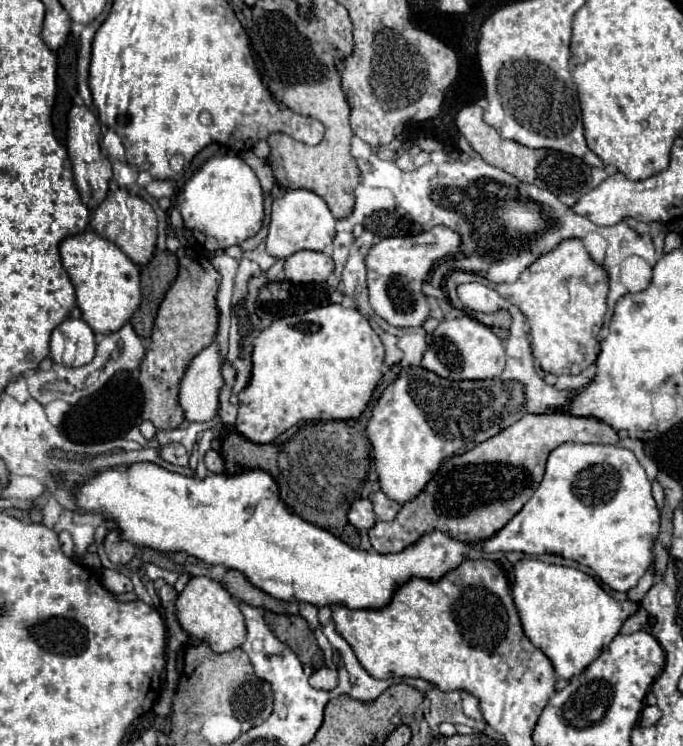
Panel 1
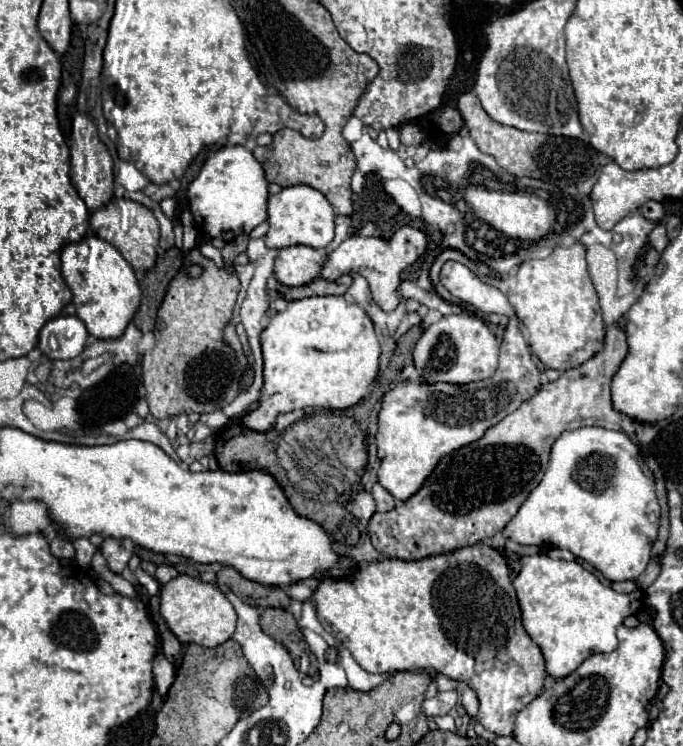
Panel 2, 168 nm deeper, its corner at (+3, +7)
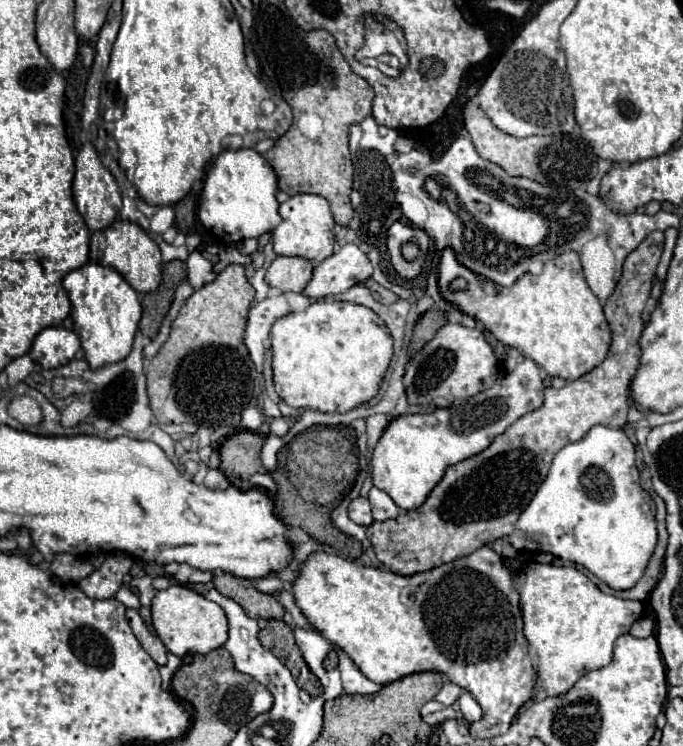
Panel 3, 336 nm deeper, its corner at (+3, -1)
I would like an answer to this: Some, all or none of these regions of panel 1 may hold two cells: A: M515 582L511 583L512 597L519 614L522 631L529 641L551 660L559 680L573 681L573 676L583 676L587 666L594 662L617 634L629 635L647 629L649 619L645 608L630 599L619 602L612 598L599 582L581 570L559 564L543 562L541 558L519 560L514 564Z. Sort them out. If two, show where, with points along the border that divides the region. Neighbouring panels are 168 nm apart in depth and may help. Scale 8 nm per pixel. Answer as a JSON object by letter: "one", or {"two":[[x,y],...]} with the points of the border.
{"A":{"two":[[638,604],[634,612],[621,625],[620,632]]}}

